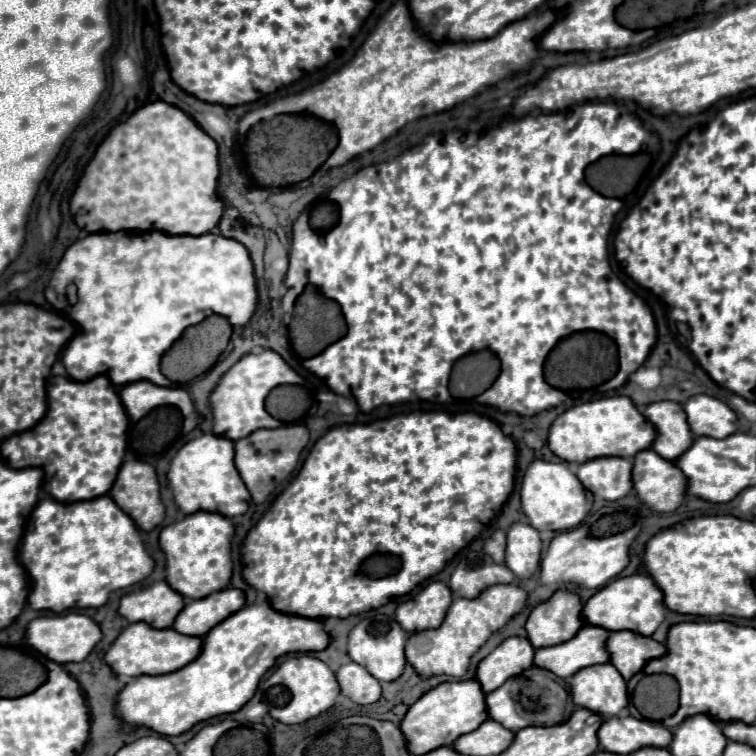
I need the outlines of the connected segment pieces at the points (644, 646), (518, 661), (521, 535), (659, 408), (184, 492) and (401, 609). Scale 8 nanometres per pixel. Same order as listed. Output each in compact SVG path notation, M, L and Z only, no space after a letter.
M620 630L610 634L608 652L610 652L610 662L616 666L616 670L624 676L624 680L630 680L650 660L664 656L666 646L638 632Z
M508 638L478 664L478 682L484 692L500 688L508 678L534 666L534 646L528 638Z
M516 522L508 530L508 548L506 548L506 566L520 578L528 580L540 564L542 542L536 528L530 524Z
M654 402L644 410L644 416L656 426L658 438L652 444L666 460L676 460L694 442L694 434L688 426L682 404L678 402Z
M204 434L184 444L170 464L168 480L174 492L174 500L184 514L204 510L234 518L244 514L250 506L250 492L234 466L234 442L224 436Z
M430 582L420 594L402 602L396 610L396 622L406 632L438 628L452 602L452 590L444 582Z

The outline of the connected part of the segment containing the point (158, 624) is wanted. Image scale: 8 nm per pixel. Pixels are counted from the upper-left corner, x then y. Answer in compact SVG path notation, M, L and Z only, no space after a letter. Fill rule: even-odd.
M164 580L130 592L120 600L120 614L128 622L146 622L154 628L170 628L182 608L184 596L172 590Z

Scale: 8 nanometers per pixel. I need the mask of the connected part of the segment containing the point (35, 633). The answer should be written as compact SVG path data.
M70 612L62 616L40 616L32 620L26 628L26 638L28 638L28 644L40 654L44 654L46 658L58 664L66 664L66 662L82 662L94 650L94 646L102 640L102 630L86 614Z

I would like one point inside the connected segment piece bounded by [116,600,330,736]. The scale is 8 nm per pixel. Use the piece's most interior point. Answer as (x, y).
(236, 653)

